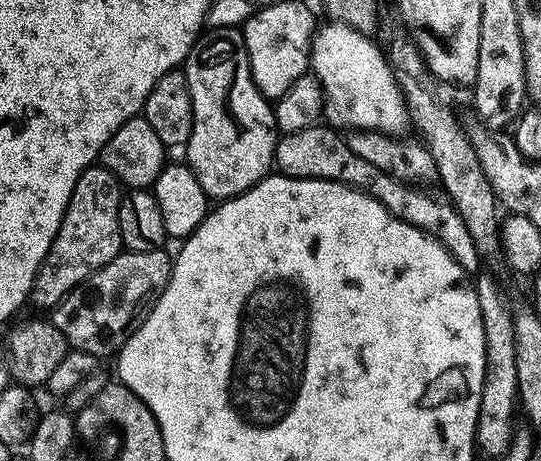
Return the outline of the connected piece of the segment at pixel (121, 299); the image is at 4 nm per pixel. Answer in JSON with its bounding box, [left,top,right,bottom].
[53,249,173,356]

